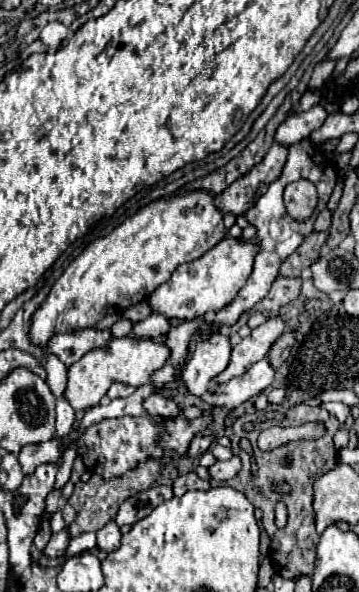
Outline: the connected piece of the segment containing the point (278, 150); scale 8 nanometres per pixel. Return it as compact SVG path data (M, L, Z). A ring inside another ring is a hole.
M274 144L260 164L256 164L248 174L232 182L218 196L220 210L234 212L236 216L246 214L248 208L252 208L256 200L264 194L264 190L268 190L268 186L280 176L280 170L286 162L286 154L288 154L286 146Z

